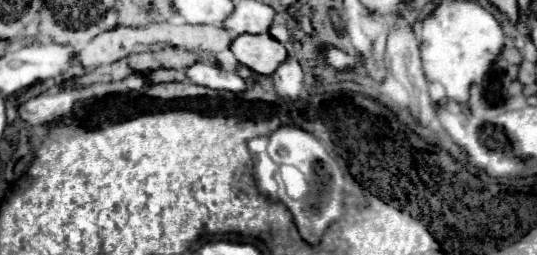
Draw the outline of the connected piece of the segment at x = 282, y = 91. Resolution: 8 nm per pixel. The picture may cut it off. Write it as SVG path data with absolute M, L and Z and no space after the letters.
M288 56L286 62L282 62L278 66L278 70L272 74L272 80L274 80L276 94L282 100L298 100L300 98L304 82L302 82L302 68L294 56Z

